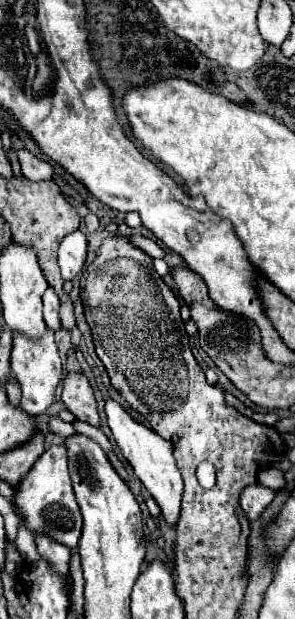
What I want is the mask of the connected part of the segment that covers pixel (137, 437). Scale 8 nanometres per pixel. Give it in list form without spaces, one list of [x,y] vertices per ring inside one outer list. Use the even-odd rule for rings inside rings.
[[[107,400],[105,404],[107,420],[111,434],[123,454],[123,458],[133,466],[135,476],[143,482],[147,492],[155,498],[155,502],[161,508],[161,514],[169,526],[175,526],[181,512],[181,494],[183,494],[183,480],[179,474],[179,468],[173,458],[173,446],[171,442],[163,440],[159,434],[155,434],[151,428],[145,428],[143,424],[137,424],[115,400]]]

